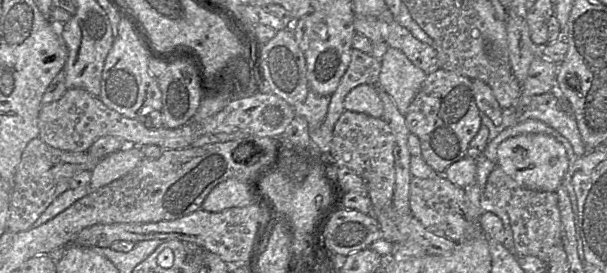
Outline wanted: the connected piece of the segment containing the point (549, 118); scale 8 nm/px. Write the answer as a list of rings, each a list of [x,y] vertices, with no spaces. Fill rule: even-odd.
[[[555,88],[552,92],[540,95],[521,95],[518,102],[502,109],[502,122],[498,127],[481,116],[482,125],[489,129],[489,141],[496,138],[501,129],[517,125],[528,119],[542,121],[556,130],[572,146],[576,159],[587,153],[573,113],[566,112],[560,105]]]

